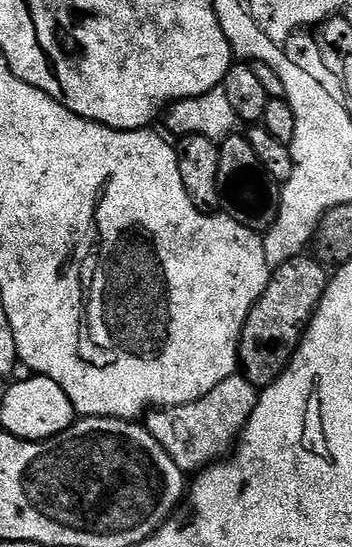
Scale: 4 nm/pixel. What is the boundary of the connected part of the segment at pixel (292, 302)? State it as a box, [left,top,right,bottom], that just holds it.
[238,255,330,391]

